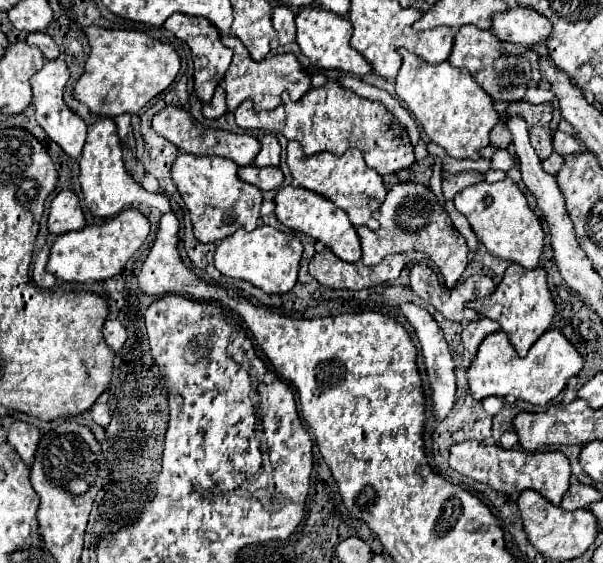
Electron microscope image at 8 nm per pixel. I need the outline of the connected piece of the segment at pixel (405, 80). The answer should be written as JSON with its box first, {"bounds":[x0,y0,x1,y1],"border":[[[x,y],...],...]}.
{"bounds":[395,49,499,159],"border":[[[399,49],[399,53],[403,57],[403,65],[395,79],[397,97],[415,115],[429,139],[441,145],[451,157],[479,159],[477,151],[489,145],[489,131],[499,121],[489,95],[477,87],[477,81],[469,71],[453,67],[449,61],[431,65],[407,49]]]}

